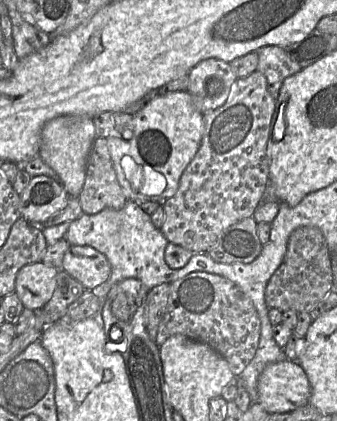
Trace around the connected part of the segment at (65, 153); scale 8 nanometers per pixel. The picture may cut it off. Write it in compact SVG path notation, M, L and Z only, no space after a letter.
M64 115L47 122L41 132L38 156L55 171L70 197L78 198L86 177L89 153L96 138L93 119L83 115Z

